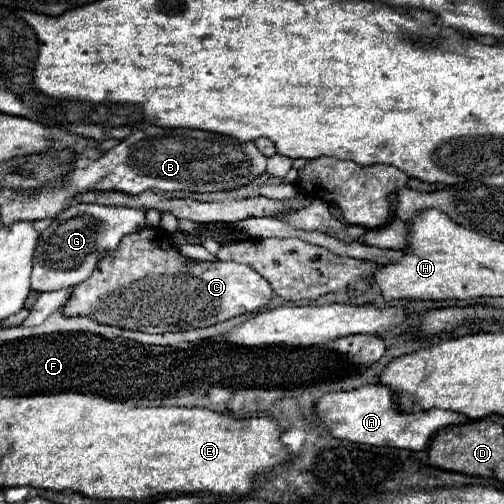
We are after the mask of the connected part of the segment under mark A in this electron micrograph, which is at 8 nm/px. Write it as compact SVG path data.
M365 385L353 391L335 391L327 393L317 403L317 415L321 419L321 425L325 425L331 431L331 437L347 439L353 443L365 443L365 445L387 445L397 449L409 449L409 451L421 451L427 449L433 435L441 429L469 423L471 419L445 409L429 409L419 413L405 413L397 407L397 395L385 385Z

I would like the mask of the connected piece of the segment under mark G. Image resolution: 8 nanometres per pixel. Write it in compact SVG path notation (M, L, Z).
M73 203L41 233L41 243L33 259L31 289L43 293L83 283L95 271L97 263L105 253L113 253L125 235L135 233L143 227L145 227L143 209Z

